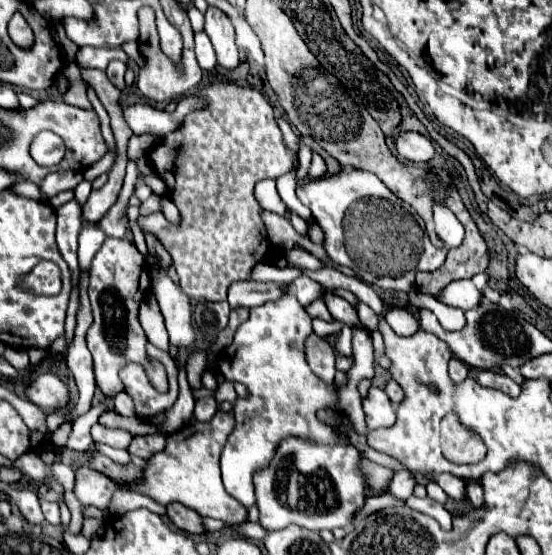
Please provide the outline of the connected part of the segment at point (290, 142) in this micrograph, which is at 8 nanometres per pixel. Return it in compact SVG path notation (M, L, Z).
M276 111L276 121L278 121L278 127L282 129L282 135L284 135L284 139L286 139L286 145L294 151L294 153L298 153L298 137L296 137L296 133L290 129L290 125L286 123L286 119L282 117L282 115L278 115L278 111Z

